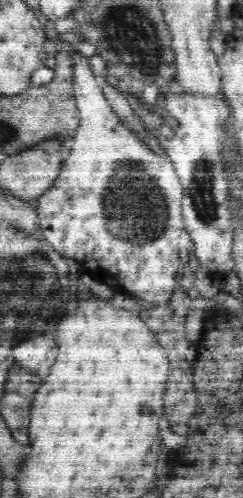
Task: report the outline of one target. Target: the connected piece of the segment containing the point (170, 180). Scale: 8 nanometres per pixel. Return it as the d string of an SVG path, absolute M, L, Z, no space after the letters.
M75 48L72 50L70 58L72 58L73 62L74 98L77 100L80 124L76 127L74 137L71 139L72 147L62 172L55 179L53 186L37 198L37 214L42 233L49 241L49 244L52 244L53 248L57 249L57 252L60 252L63 257L76 260L80 264L82 270L86 271L94 280L104 282L112 288L120 288L124 292L136 297L140 302L148 305L148 307L152 307L155 304L165 304L170 300L172 292L177 288L177 272L179 272L179 268L181 268L179 254L175 254L175 252L179 252L179 240L181 240L181 238L177 238L177 234L179 234L179 230L184 227L181 210L181 181L178 179L177 173L173 171L173 163L171 160L169 160L167 156L161 157L161 155L149 149L148 145L145 144L143 140L140 140L135 132L132 132L131 127L127 127L125 121L121 121L121 117L113 111L112 106L109 105L109 102L104 97L104 91L95 83L95 77L93 77L91 67L89 66L89 57L81 54Z

